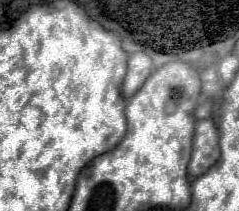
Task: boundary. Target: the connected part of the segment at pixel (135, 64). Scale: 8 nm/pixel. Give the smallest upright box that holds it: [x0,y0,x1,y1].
[123,53,153,99]

